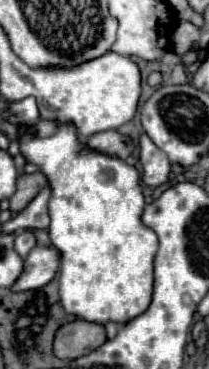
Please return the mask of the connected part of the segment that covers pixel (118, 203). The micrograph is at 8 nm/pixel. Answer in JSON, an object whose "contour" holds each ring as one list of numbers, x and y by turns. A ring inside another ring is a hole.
{"contour":[[60,123,56,133,50,137,38,137,34,131,22,133,20,135,20,153,24,155,24,159,32,165,36,165,48,179,48,185,52,189,50,193,50,201,48,201,48,213,50,213,50,227,48,227,48,235,50,235,50,243,52,247,60,253,60,303,66,309,66,313,72,313,76,317,82,317,86,321,92,323,108,323,108,321,116,321,116,323,126,323,130,319,134,319,136,315,140,315,142,311,146,311,146,307,150,305,150,295,152,295,152,261,158,249,158,239,154,235,154,231,150,231,142,221,142,209,144,209,144,195,140,189,140,173,136,171,136,167,128,165,122,159,116,159,112,155,100,153,90,149,84,141,80,141,80,135,76,131,76,127,72,123]]}

